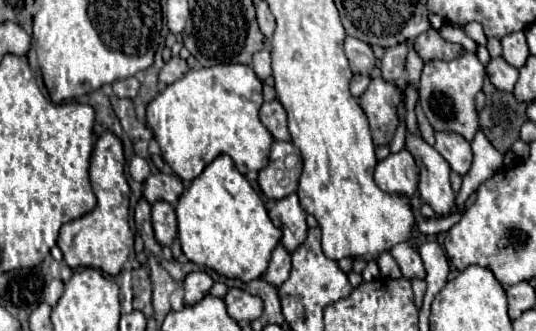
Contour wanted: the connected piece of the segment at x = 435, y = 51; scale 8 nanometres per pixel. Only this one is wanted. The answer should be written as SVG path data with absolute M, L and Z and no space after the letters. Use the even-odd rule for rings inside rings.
M430 29L422 35L418 35L416 39L412 39L412 43L414 43L414 49L424 63L426 61L436 61L436 59L450 61L450 59L460 57L464 53L462 45L446 41L436 29Z

